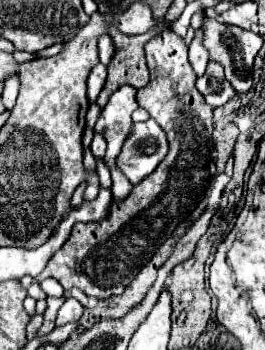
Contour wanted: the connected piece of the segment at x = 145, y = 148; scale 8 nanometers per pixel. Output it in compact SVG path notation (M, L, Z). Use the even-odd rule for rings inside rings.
M153 118L133 123L131 136L125 140L117 158L117 166L123 170L131 184L137 184L161 164L167 150L167 136Z

